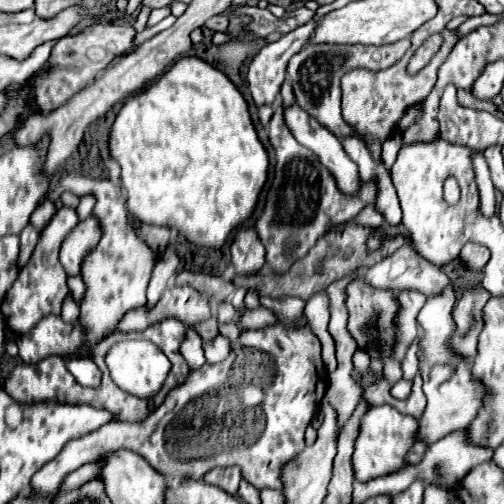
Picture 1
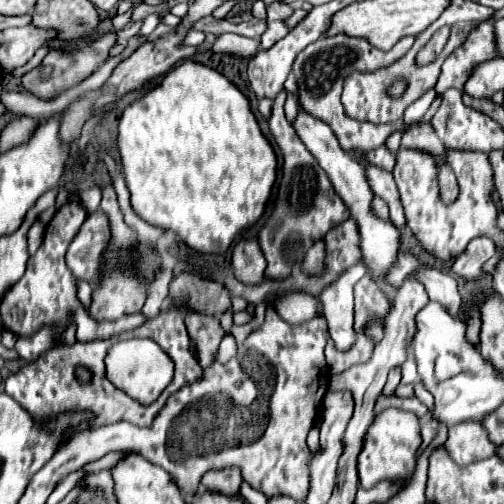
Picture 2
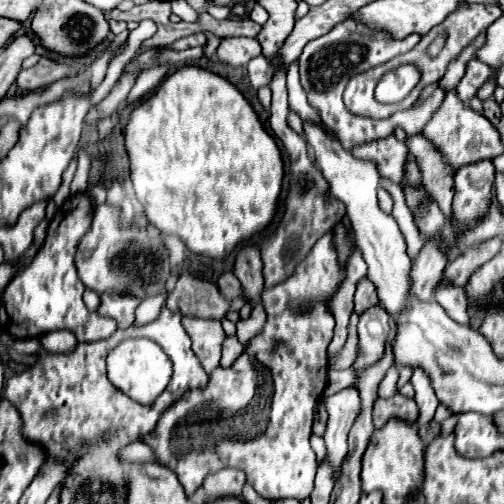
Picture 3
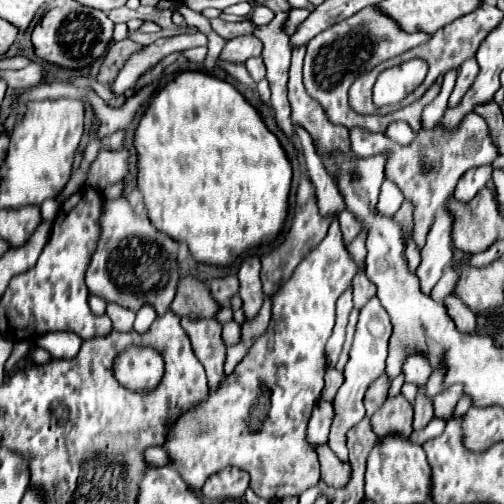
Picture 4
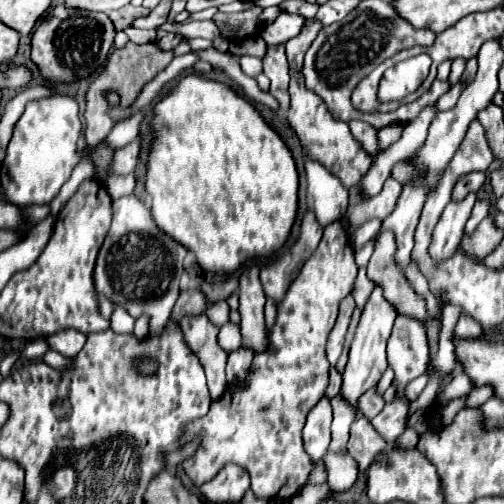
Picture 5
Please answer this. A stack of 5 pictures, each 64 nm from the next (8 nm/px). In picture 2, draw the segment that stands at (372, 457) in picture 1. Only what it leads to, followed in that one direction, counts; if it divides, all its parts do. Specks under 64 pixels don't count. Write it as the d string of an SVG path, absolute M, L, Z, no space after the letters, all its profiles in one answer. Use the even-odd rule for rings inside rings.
M396 408L384 410L380 416L374 418L364 438L364 448L358 456L360 486L368 490L376 486L380 480L388 480L392 484L402 482L402 486L406 486L412 480L412 474L416 470L416 458L418 458L420 444L422 444L420 420L416 416L412 416L410 412L396 410Z

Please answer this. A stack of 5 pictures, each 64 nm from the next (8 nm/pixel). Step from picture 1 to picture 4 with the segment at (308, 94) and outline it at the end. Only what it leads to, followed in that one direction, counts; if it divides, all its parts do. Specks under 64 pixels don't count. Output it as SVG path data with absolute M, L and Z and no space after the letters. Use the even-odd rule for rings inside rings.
M370 4L362 10L358 10L354 16L322 30L318 36L314 36L308 42L308 50L306 50L306 58L304 58L304 86L306 86L308 94L322 104L322 108L326 110L332 124L344 124L346 128L362 126L372 132L384 132L390 122L404 120L416 132L416 128L420 128L420 112L422 112L424 104L430 104L440 94L440 82L434 82L434 90L428 90L414 104L404 106L402 110L386 114L386 116L362 116L362 114L354 112L348 104L348 88L360 74L372 70L380 62L394 58L396 54L402 54L402 52L406 52L418 44L424 44L428 40L430 40L430 34L404 32L396 20L392 20L378 8L378 4Z

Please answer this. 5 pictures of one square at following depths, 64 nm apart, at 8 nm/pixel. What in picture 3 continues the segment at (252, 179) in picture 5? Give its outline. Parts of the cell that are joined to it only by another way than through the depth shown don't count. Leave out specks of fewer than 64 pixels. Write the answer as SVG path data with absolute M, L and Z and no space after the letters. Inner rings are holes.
M184 66L184 68L178 68L176 72L172 72L170 76L166 76L164 82L156 88L156 94L152 94L148 100L140 102L132 110L130 122L126 126L126 148L130 154L130 180L134 184L138 200L144 206L144 214L146 214L148 222L164 234L182 238L182 242L188 246L190 252L202 254L202 256L208 256L214 260L224 260L232 254L232 250L246 244L250 238L254 238L256 234L260 234L274 222L274 216L278 212L278 198L282 192L282 180L284 180L284 160L282 160L276 140L262 128L254 108L238 92L238 88L232 86L226 78L222 78L210 70L198 68L198 66Z

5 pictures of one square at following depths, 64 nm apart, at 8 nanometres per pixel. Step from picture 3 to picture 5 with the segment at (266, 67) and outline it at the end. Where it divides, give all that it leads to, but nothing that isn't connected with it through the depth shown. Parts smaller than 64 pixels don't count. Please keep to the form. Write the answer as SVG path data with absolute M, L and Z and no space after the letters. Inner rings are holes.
M240 56L240 68L246 76L250 78L256 78L260 72L262 72L262 60L260 58L254 58L254 56Z

